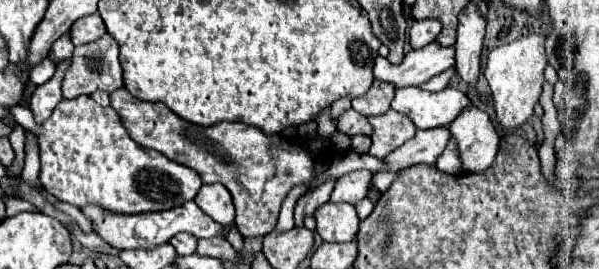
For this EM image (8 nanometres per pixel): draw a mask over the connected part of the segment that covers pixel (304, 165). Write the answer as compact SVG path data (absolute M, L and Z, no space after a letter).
M124 87L112 95L112 107L122 117L130 137L154 151L160 151L168 159L194 169L204 183L222 183L234 197L236 205L236 229L242 237L258 237L274 231L282 199L286 193L312 177L314 159L300 159L300 147L290 145L286 139L264 135L258 127L246 127L244 123L218 123L214 127L198 127L184 119L178 119L164 103L150 103L132 97Z

